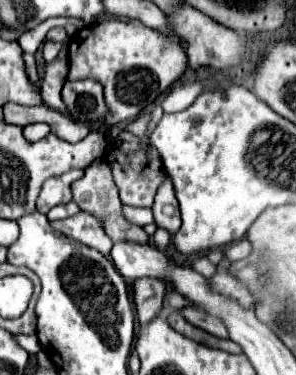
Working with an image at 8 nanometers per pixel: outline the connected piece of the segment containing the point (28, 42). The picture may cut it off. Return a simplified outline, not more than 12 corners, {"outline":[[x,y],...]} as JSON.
{"outline":[[49,18],[19,38],[23,52],[35,54],[55,26],[87,26],[79,18]]}

